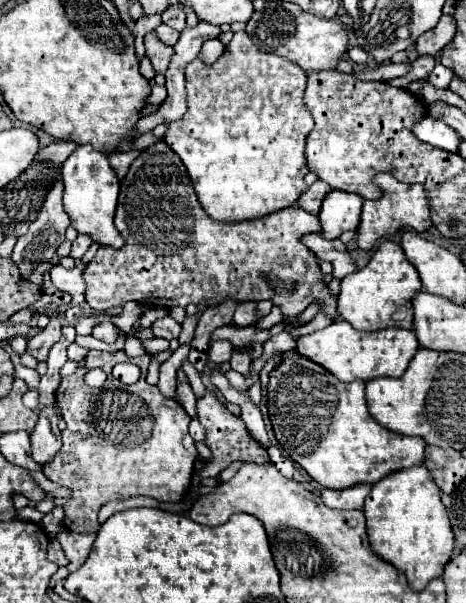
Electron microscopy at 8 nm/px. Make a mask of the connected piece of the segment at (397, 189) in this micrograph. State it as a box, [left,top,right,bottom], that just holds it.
[357,172,431,250]

